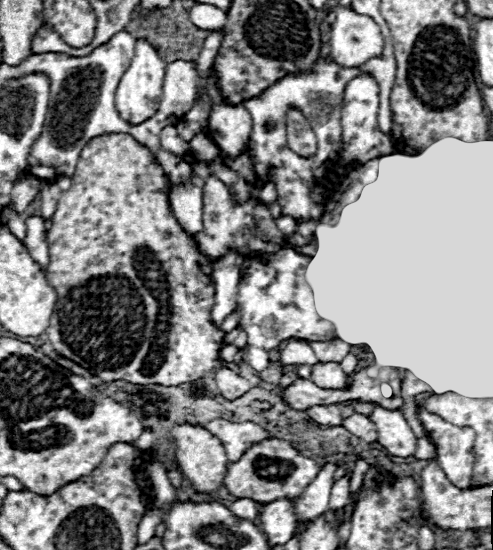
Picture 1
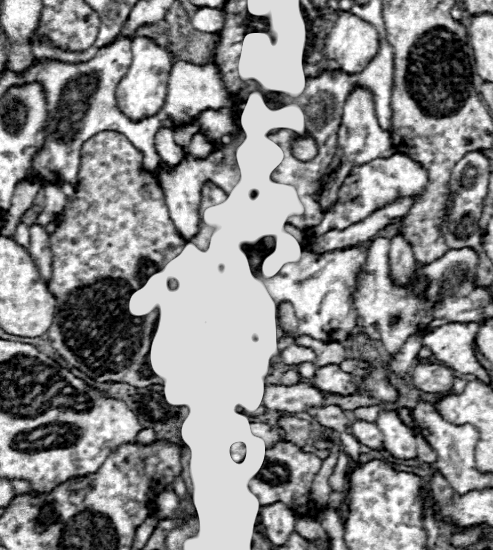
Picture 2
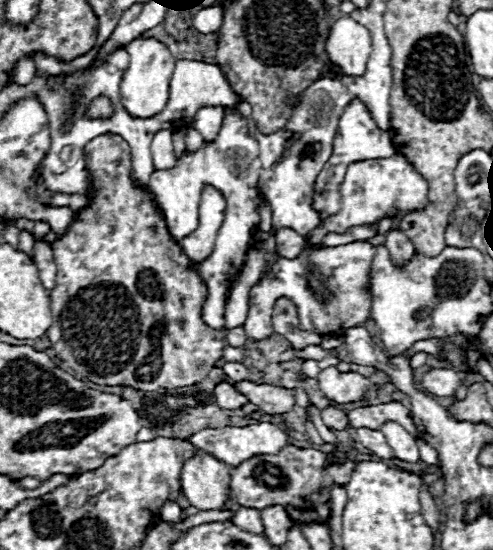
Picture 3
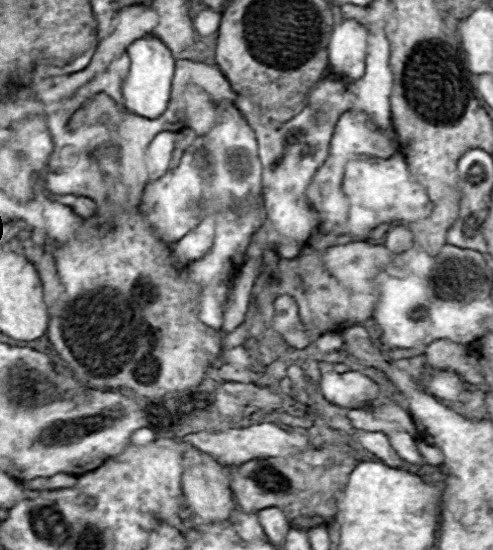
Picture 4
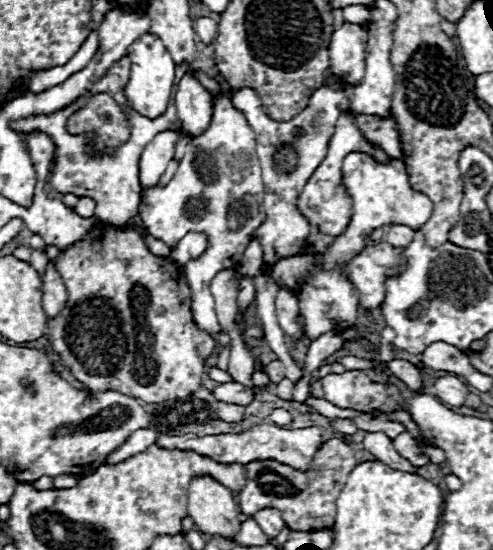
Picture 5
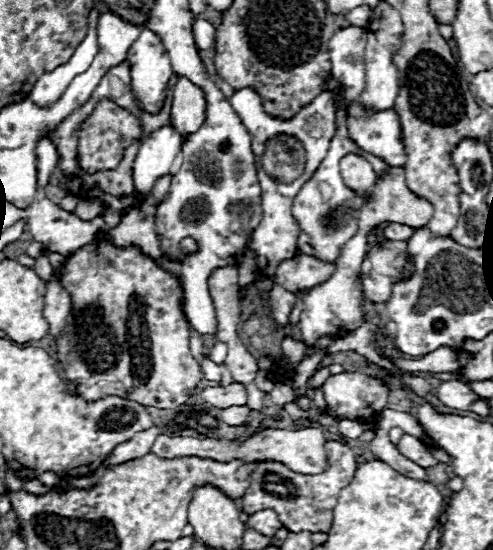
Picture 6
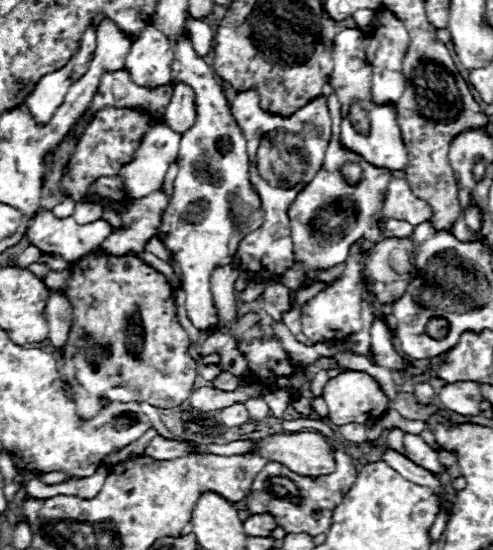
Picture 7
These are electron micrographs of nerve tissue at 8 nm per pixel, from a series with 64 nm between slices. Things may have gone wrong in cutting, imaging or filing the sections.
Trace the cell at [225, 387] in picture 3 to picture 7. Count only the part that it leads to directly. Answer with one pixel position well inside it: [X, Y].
[234, 417]

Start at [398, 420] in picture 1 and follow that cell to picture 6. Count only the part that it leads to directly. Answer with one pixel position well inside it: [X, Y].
[414, 449]

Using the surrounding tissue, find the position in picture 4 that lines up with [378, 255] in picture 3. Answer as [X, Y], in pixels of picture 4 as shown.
[378, 255]

